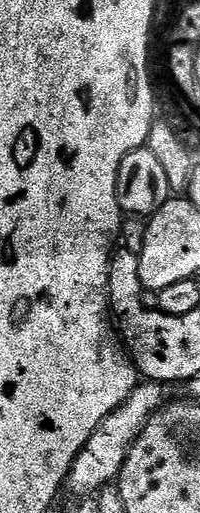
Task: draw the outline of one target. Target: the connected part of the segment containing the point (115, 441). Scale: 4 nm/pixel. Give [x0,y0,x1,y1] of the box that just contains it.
[67,381,163,496]

